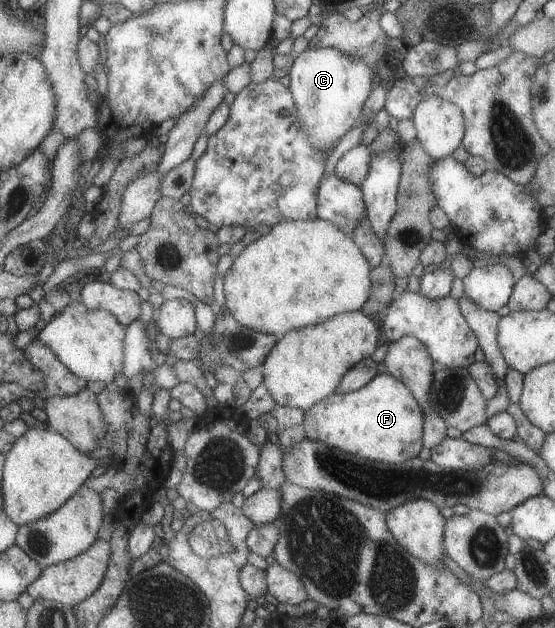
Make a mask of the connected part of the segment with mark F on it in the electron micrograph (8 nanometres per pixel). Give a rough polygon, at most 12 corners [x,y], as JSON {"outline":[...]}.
{"outline":[[380,373],[305,411],[306,438],[376,462],[423,447],[424,413]]}

